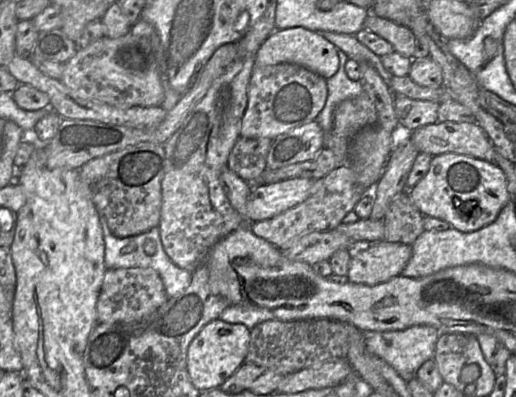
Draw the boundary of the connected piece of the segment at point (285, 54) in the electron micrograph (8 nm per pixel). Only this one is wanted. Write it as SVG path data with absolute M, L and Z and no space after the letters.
M305 27L275 30L260 45L256 54L255 64L256 66L268 66L279 63L298 64L328 79L338 71L338 49L319 33Z

